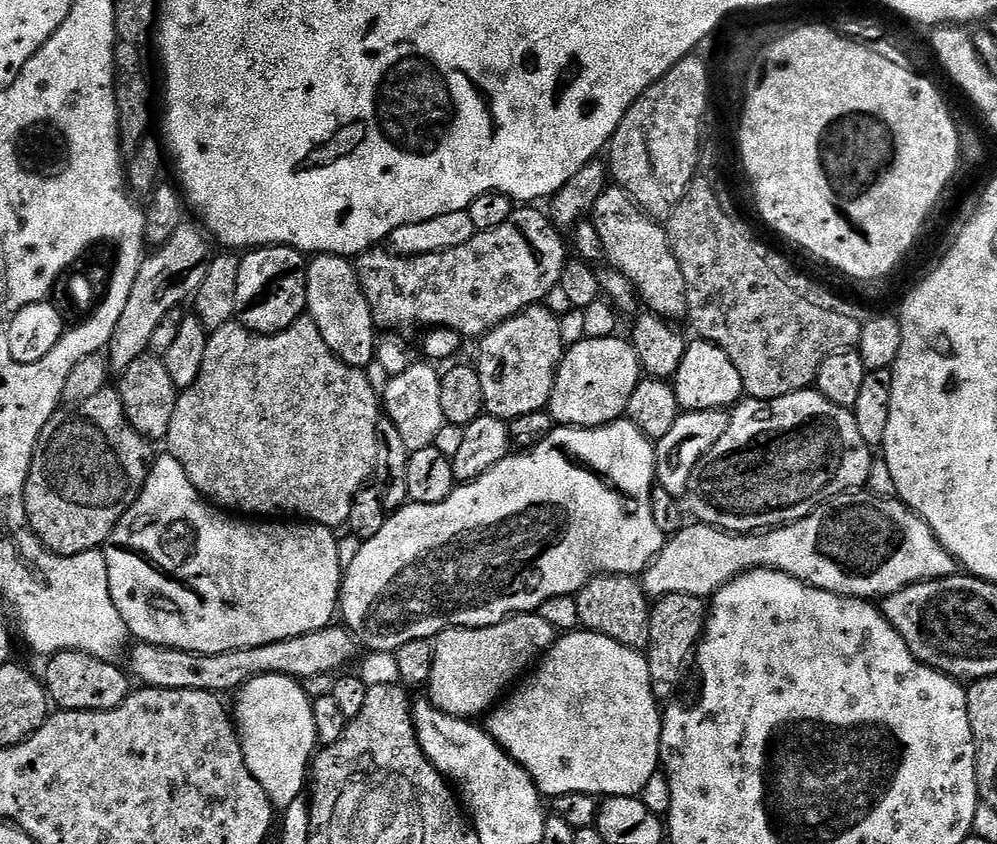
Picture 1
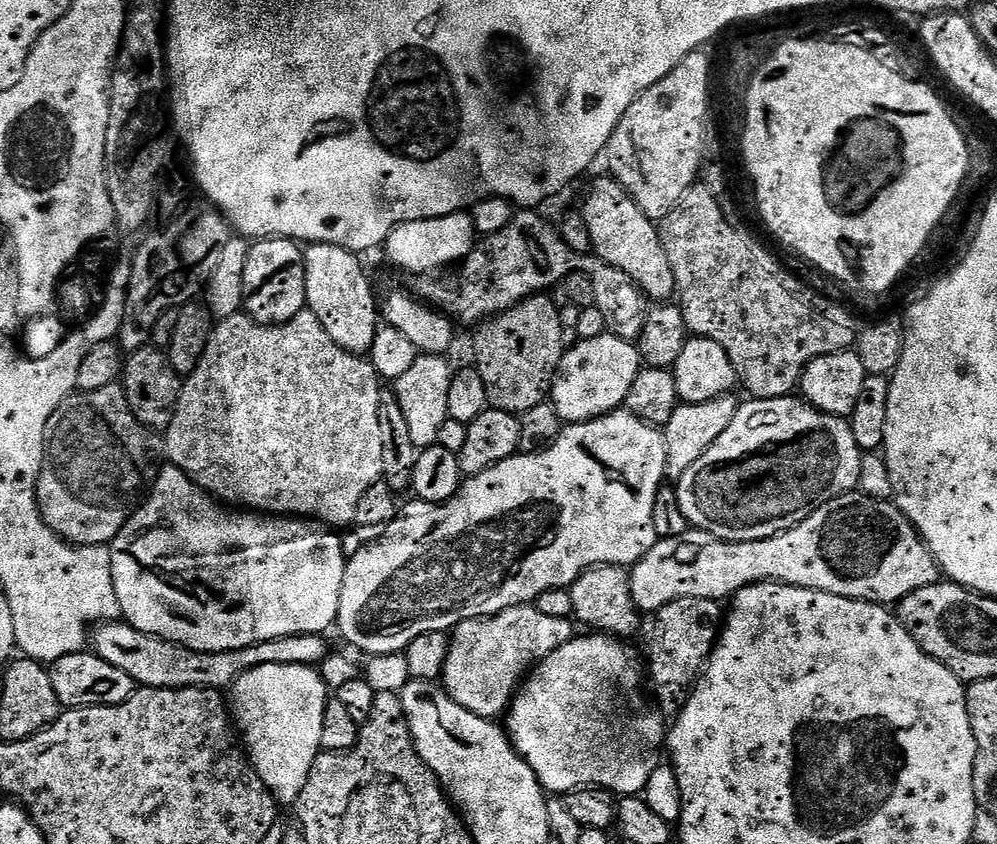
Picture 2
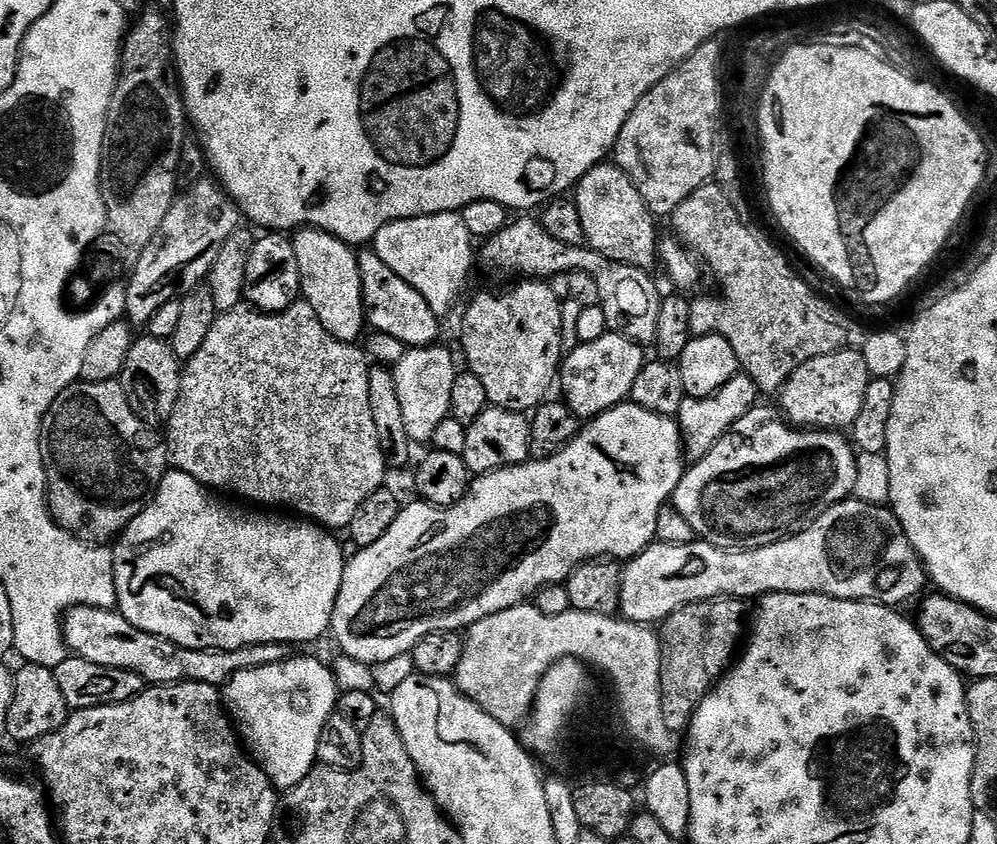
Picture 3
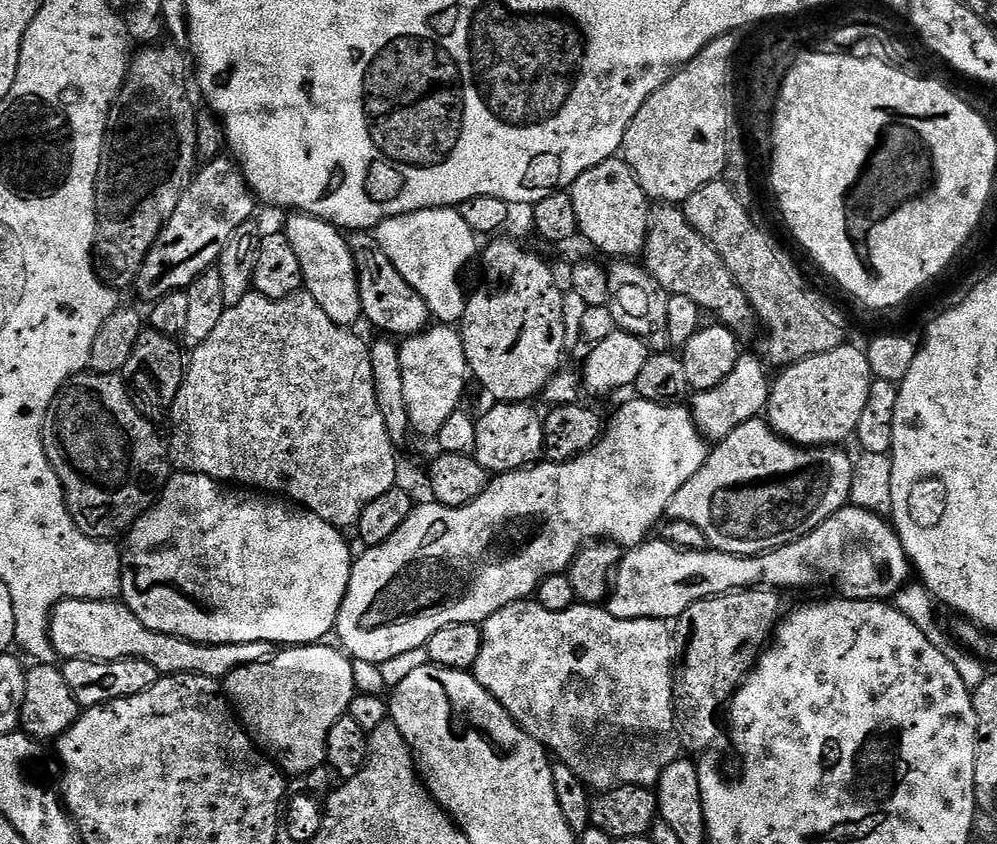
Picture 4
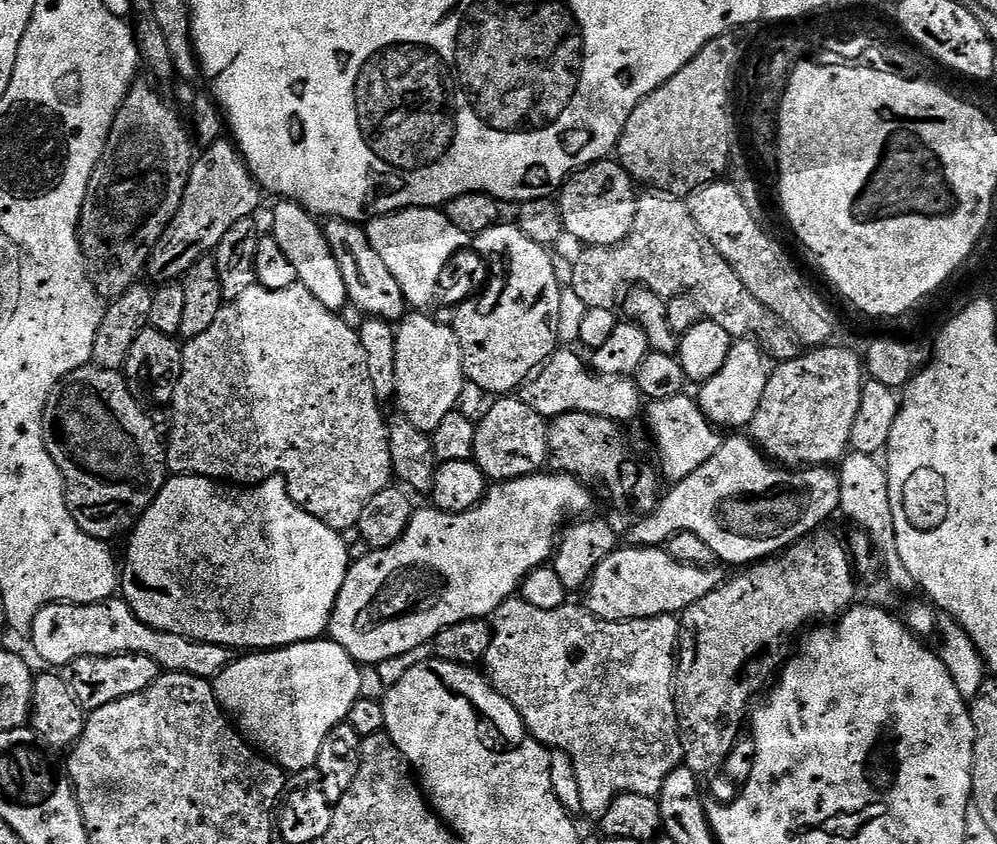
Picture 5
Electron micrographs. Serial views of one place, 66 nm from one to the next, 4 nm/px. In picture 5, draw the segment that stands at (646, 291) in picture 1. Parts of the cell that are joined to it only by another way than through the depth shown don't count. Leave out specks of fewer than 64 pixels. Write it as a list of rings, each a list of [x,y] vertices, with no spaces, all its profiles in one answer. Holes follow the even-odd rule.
[[[605,158],[580,169],[564,181],[564,187],[558,193],[563,231],[581,240],[584,246],[613,248],[615,244],[622,243],[634,226],[638,199],[635,187],[637,185],[628,171],[612,158]]]

